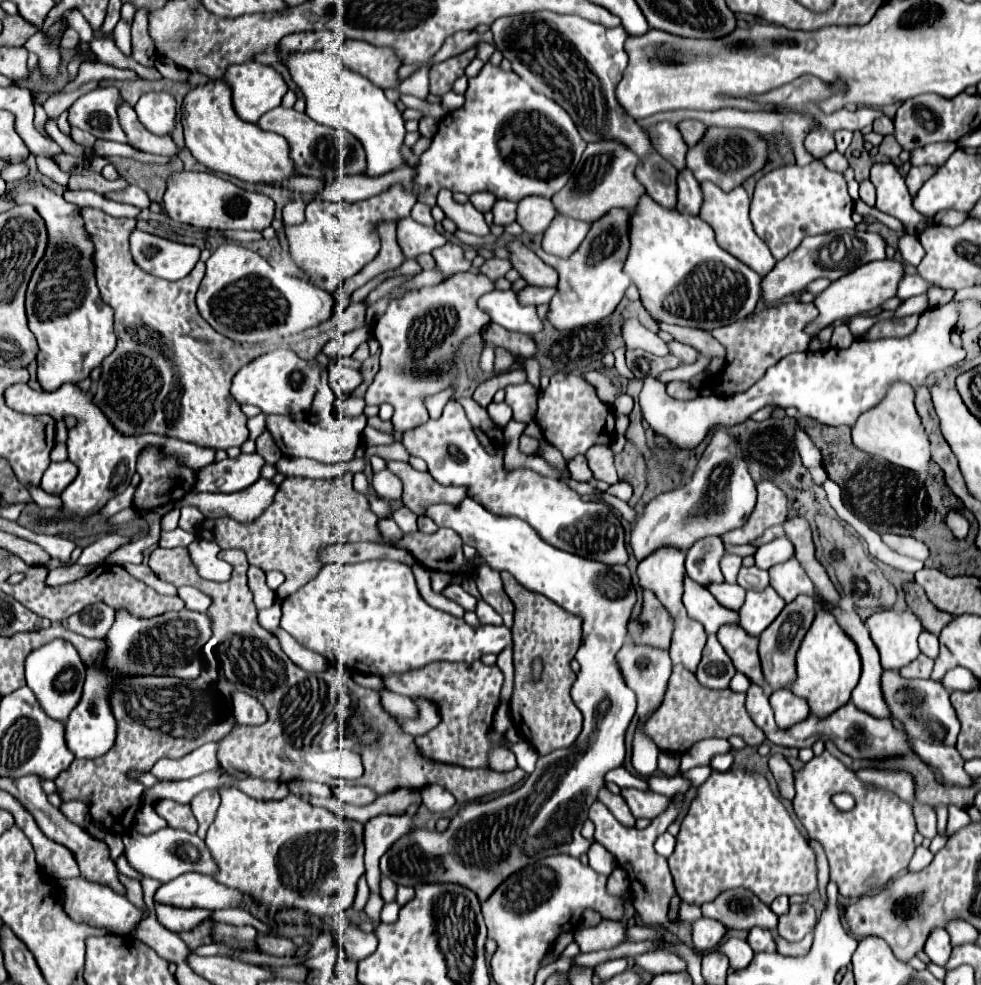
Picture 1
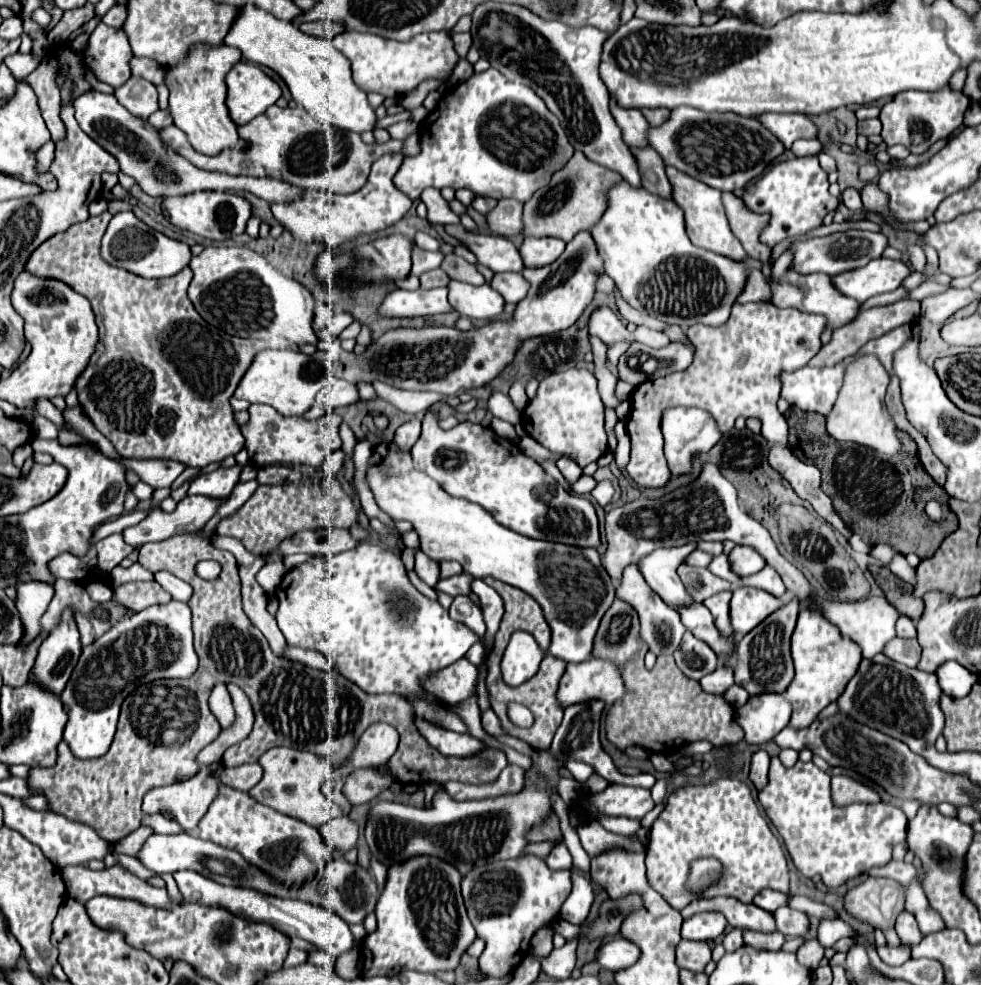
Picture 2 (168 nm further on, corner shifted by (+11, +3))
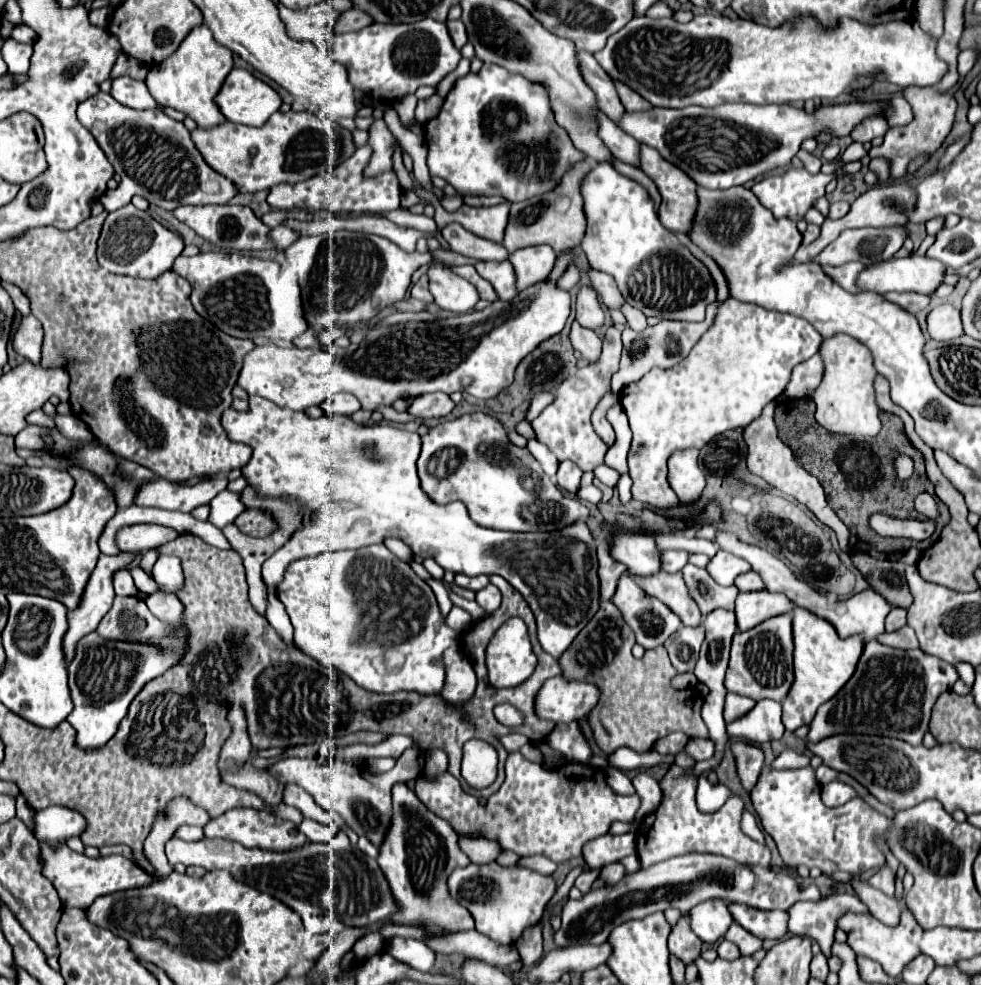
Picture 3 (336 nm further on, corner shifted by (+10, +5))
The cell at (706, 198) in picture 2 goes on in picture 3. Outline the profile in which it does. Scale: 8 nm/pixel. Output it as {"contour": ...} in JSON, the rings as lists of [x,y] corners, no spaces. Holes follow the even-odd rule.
{"contour":[[[641,145],[641,155],[639,155],[639,169],[653,179],[653,183],[657,185],[659,193],[661,193],[661,207],[659,207],[659,219],[661,223],[671,229],[671,231],[679,231],[683,235],[689,233],[691,223],[693,223],[693,215],[697,209],[697,195],[695,195],[695,183],[689,175],[685,175],[679,167],[675,167],[673,163],[665,161],[655,149]]]}

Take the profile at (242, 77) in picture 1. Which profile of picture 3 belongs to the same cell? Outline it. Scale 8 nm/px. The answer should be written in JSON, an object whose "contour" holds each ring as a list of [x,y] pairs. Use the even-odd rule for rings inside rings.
{"contour":[[[231,69],[215,103],[231,123],[263,125],[281,107],[281,97],[247,69]]]}

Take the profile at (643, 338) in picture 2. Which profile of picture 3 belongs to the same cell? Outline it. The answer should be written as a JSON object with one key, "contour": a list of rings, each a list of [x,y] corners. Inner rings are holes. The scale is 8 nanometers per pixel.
{"contour":[[[621,305],[621,311],[623,311],[623,315],[625,315],[625,319],[627,319],[627,325],[631,327],[631,329],[635,329],[635,331],[643,331],[645,327],[647,327],[647,321],[645,321],[645,315],[639,311],[639,309],[635,309],[635,307],[631,307],[631,305]]]}

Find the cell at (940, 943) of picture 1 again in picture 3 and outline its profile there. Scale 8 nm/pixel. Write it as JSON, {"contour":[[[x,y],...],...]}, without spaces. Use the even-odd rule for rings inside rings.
{"contour":[[[857,875],[851,877],[851,887],[855,889],[855,895],[867,905],[869,913],[875,919],[879,919],[885,925],[897,925],[899,923],[899,913],[901,913],[899,901],[895,901],[893,897],[887,897],[881,891],[869,887],[869,883],[859,879]]]}

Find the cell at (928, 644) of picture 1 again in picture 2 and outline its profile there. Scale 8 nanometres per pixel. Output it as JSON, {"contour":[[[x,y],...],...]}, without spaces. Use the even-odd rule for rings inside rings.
{"contour":[[[900,617],[898,623],[896,623],[896,633],[898,637],[904,637],[904,639],[914,639],[916,637],[916,625],[910,617]]]}

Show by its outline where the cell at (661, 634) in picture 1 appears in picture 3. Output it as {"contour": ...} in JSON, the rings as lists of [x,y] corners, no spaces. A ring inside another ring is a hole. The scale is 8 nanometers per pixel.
{"contour":[[[605,601],[601,603],[595,617],[577,635],[577,639],[573,639],[569,651],[559,657],[561,675],[565,679],[591,681],[601,691],[599,705],[595,707],[595,743],[605,743],[605,735],[609,735],[609,739],[617,743],[613,751],[619,747],[629,747],[637,753],[645,753],[655,741],[675,731],[683,731],[687,737],[707,739],[707,727],[701,719],[703,697],[693,689],[673,691],[669,687],[669,681],[677,675],[677,671],[673,669],[665,647],[661,645],[647,649],[643,659],[635,659],[631,655],[633,645],[635,635],[631,627],[623,621],[619,609],[611,601]]]}

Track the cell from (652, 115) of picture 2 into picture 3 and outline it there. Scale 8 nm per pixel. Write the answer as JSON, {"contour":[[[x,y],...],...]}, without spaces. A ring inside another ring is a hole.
{"contour":[[[615,81],[615,87],[617,87],[617,95],[619,95],[625,111],[645,111],[645,109],[651,107],[649,101],[641,99],[641,95],[637,95],[633,89],[625,87],[625,83]]]}

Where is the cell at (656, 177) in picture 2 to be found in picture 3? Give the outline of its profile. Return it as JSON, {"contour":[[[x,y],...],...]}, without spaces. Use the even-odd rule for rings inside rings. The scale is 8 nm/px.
{"contour":[[[597,111],[597,135],[603,139],[603,143],[609,147],[609,151],[625,161],[637,167],[637,155],[639,155],[639,143],[627,135],[623,129],[619,129],[609,117],[605,117],[601,111]]]}

